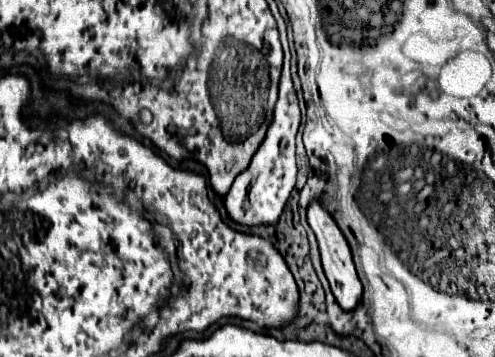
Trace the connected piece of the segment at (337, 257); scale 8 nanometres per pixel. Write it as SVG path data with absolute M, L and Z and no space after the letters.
M312 202L308 208L308 224L312 226L316 238L318 238L318 246L320 246L320 256L322 256L322 266L326 272L326 278L332 286L332 292L336 296L336 302L344 308L344 310L354 310L360 302L362 296L362 284L356 276L354 264L352 264L352 254L350 254L350 246L344 240L340 228L336 226L334 218L320 206L320 202Z

